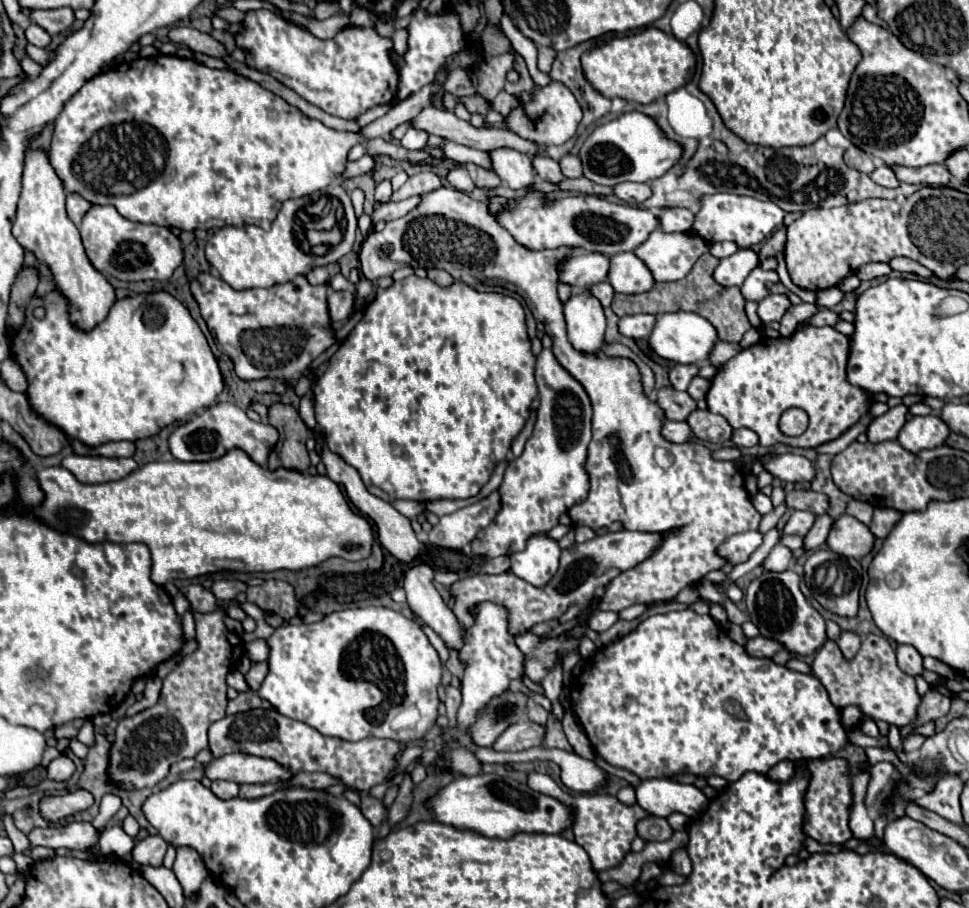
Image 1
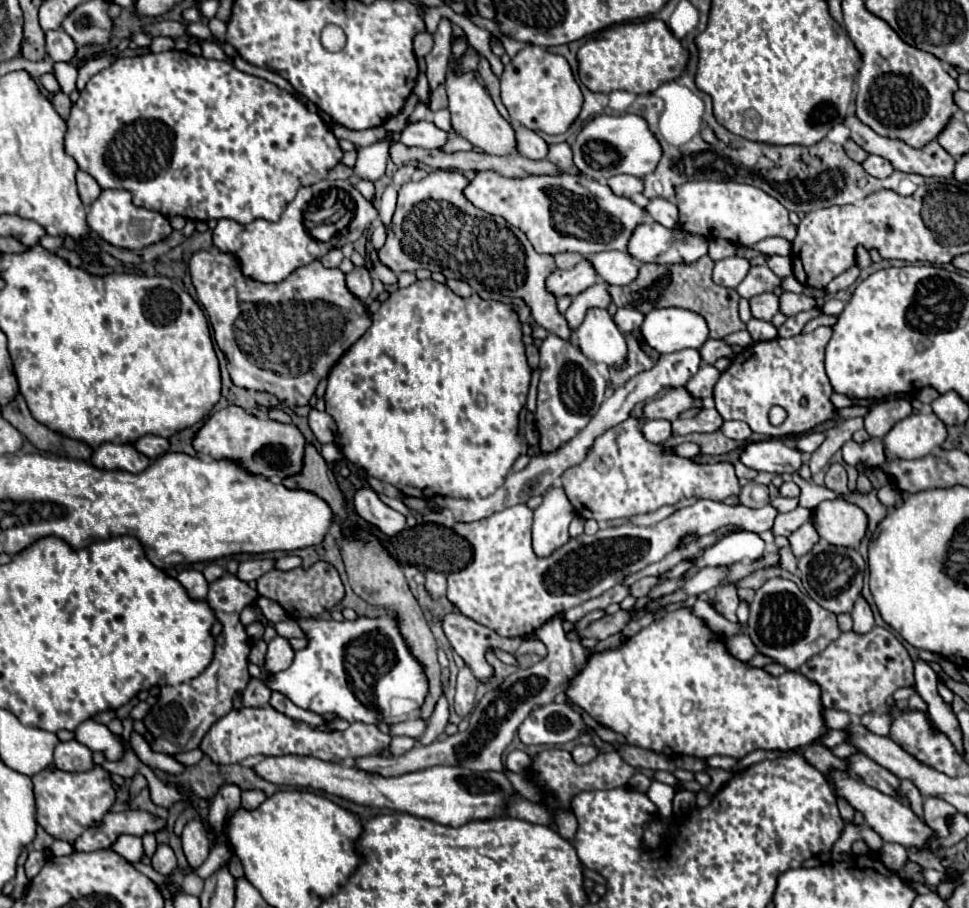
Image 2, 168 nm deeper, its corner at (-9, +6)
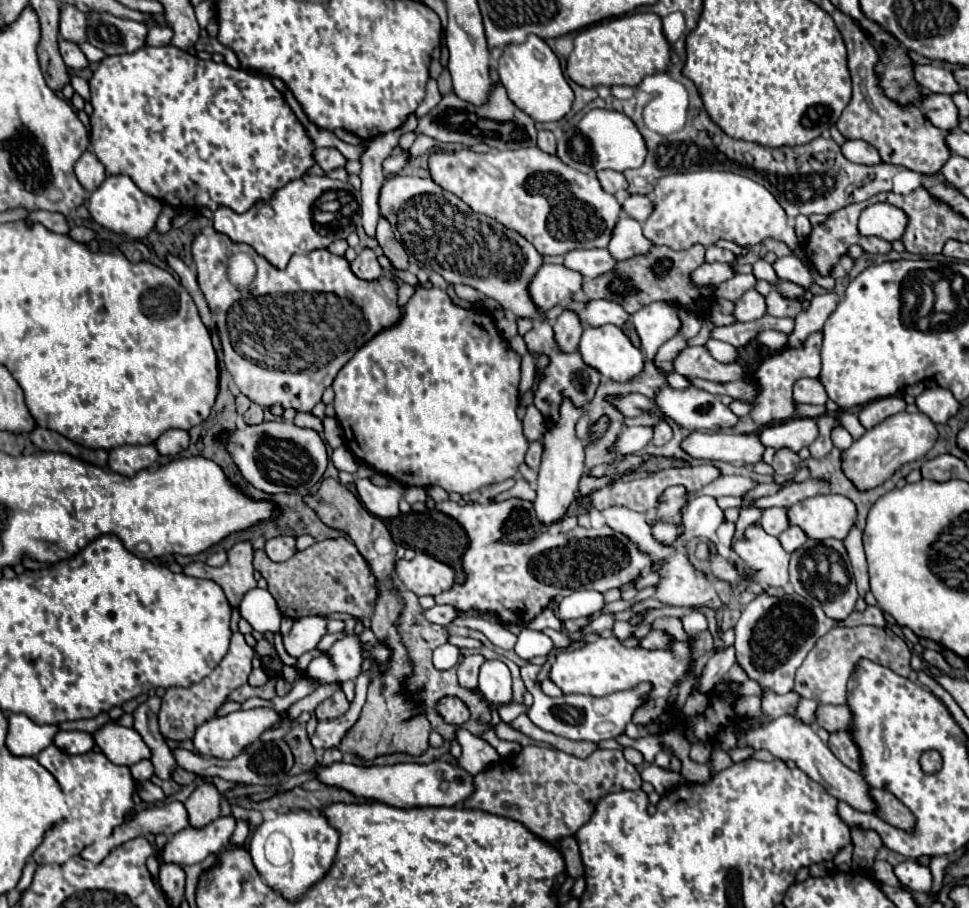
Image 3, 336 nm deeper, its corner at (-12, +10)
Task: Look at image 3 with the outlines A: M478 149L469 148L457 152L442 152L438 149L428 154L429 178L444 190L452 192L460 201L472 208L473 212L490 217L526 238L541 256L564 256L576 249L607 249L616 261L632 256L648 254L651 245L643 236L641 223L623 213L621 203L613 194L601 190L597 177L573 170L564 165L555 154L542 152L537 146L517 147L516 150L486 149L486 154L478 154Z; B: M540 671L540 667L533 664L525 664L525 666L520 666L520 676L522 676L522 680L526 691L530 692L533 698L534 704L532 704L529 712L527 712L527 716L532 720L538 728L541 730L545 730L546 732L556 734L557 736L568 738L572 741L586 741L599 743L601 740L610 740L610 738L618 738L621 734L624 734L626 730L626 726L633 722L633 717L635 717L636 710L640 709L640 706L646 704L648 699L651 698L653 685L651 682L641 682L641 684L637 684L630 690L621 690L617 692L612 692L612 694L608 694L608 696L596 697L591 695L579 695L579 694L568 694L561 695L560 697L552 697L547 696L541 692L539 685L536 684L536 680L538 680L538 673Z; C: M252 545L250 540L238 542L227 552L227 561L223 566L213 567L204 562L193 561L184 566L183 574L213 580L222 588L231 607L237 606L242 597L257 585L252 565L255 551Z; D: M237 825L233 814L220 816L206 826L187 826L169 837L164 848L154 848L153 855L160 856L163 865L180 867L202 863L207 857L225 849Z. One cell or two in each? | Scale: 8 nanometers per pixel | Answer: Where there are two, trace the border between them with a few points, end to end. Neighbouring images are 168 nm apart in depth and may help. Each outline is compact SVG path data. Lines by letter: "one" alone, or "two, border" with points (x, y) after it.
A: two, border (622, 213), (616, 218), (615, 224), (612, 227), (607, 248)
B: one
C: one
D: one

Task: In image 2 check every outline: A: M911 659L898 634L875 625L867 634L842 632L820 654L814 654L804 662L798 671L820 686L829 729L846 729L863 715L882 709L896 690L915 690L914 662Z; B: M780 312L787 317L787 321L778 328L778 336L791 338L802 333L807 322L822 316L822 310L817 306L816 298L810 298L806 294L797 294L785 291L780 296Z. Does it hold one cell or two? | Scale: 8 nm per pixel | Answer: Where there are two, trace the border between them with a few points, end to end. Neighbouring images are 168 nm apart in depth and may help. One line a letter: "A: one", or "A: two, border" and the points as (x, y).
A: two, border (826, 709), (843, 709), (855, 721)
B: two, border (817, 306), (802, 311), (787, 317)

